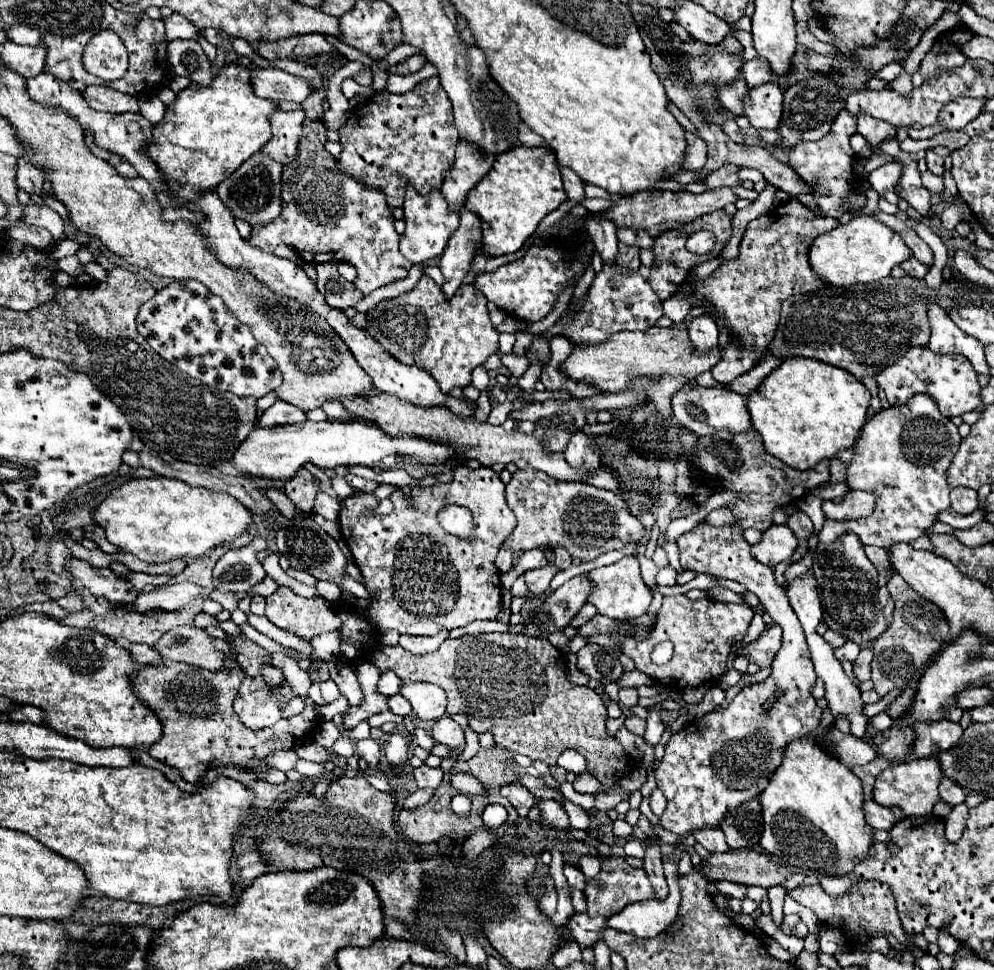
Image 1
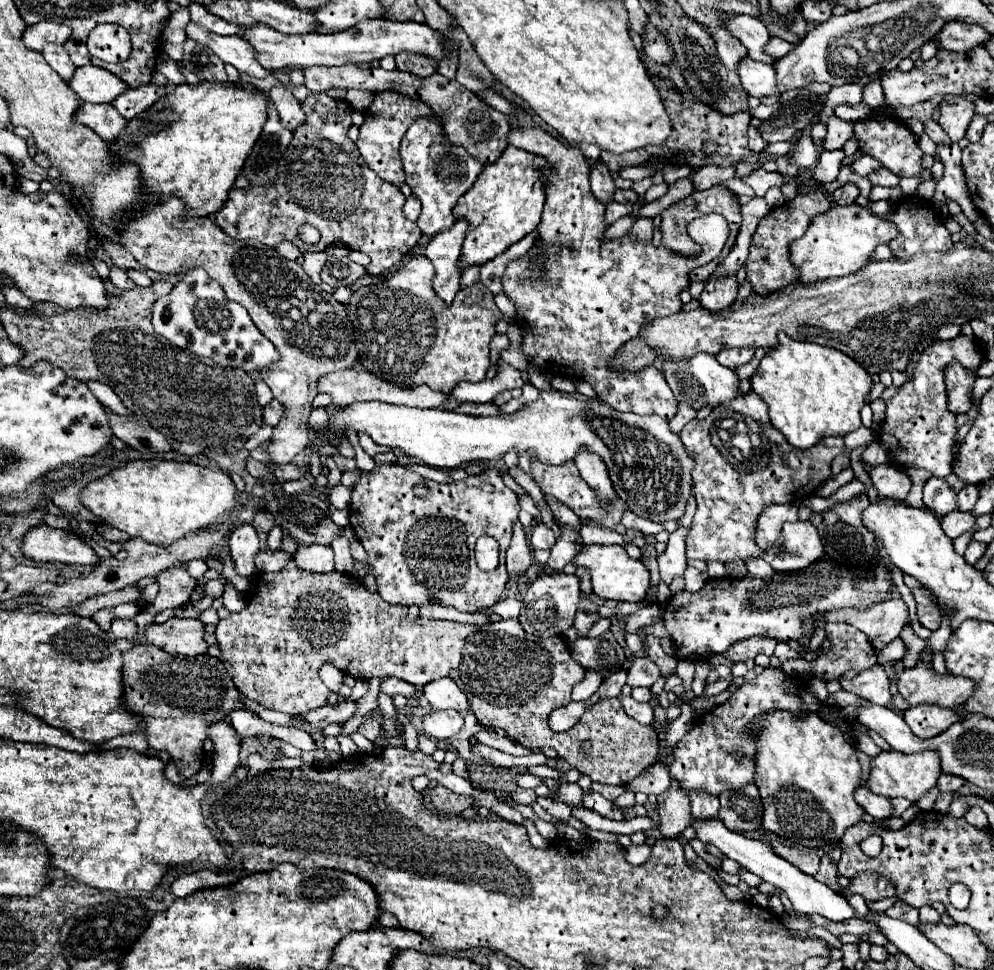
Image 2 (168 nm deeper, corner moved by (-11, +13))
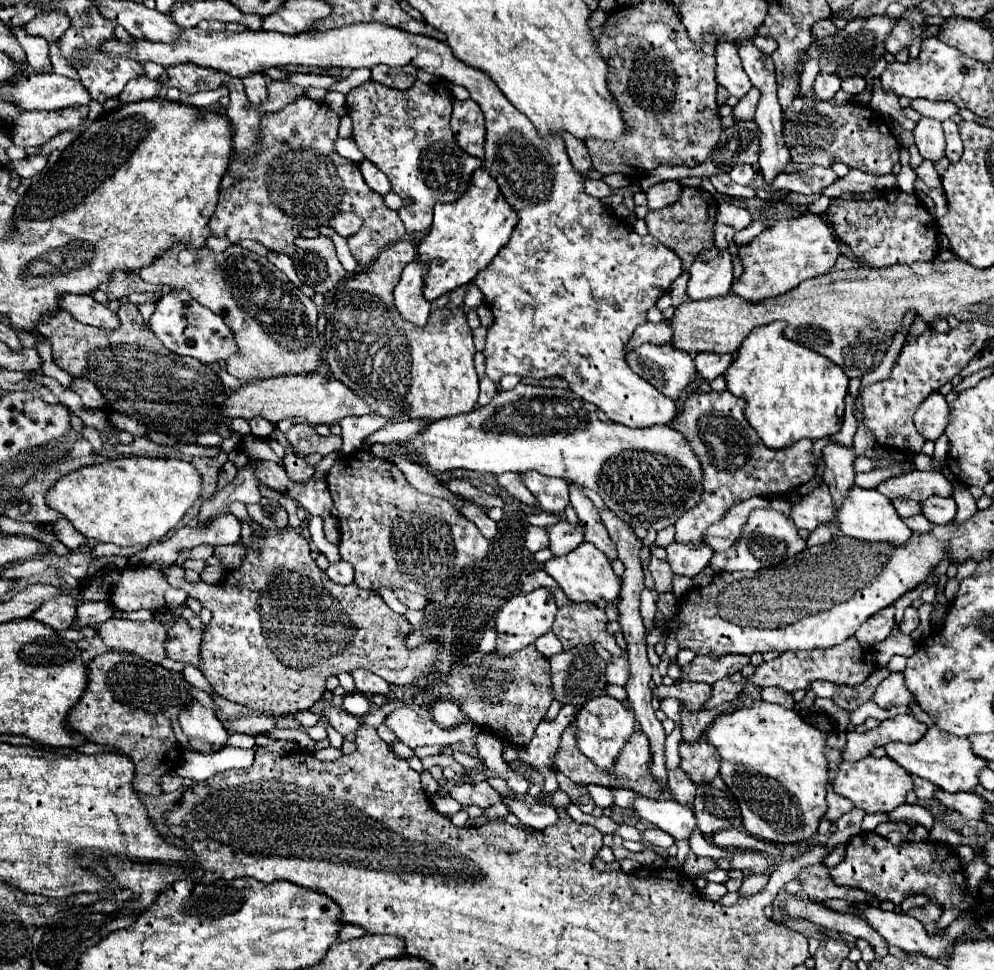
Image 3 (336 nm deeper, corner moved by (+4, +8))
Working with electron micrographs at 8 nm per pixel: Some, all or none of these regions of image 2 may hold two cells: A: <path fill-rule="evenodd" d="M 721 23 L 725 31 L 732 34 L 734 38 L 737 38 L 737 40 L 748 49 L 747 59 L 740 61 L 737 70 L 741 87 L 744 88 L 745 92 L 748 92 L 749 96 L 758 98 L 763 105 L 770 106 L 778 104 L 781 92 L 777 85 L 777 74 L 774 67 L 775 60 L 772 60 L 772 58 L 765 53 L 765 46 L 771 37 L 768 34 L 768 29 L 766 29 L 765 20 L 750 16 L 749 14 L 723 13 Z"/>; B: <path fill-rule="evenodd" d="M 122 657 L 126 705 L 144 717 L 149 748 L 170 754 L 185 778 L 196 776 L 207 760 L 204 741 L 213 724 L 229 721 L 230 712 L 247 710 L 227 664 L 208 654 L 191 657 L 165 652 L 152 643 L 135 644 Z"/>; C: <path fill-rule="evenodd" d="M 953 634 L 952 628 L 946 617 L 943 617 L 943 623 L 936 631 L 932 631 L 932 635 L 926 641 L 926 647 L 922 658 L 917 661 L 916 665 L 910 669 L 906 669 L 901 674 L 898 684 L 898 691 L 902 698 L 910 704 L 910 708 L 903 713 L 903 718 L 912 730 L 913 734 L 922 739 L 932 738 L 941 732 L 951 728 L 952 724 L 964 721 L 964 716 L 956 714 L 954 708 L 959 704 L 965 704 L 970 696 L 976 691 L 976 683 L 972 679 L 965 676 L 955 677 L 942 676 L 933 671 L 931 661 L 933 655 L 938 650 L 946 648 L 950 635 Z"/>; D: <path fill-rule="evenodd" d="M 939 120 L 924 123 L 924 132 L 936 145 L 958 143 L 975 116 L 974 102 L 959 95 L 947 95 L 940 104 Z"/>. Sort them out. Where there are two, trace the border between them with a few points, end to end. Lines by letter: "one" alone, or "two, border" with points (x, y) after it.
A: two, border (748, 57), (761, 61), (773, 65)
B: one
C: two, border (910, 705), (933, 703), (953, 709)
D: two, border (937, 121), (937, 124), (952, 143)

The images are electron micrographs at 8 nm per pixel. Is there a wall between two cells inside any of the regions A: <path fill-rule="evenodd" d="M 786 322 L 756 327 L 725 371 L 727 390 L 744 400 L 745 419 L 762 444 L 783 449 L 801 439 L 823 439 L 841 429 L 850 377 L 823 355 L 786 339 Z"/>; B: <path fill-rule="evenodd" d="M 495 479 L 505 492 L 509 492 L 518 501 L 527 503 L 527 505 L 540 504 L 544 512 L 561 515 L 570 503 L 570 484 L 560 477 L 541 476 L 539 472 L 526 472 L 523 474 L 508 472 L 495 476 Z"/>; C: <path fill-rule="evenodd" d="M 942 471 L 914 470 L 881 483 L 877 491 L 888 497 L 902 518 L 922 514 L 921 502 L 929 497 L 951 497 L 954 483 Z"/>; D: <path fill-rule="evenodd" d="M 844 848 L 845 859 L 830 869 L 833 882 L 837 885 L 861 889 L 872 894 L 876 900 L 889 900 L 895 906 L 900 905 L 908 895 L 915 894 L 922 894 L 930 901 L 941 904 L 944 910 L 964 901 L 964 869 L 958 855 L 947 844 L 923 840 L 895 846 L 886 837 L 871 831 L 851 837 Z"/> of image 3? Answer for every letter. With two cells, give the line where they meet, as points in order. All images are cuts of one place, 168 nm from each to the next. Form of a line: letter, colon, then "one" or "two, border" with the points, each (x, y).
A: one
B: two, border (521, 474), (520, 479), (522, 483), (538, 503)
C: two, border (891, 500), (895, 497), (903, 496), (916, 500), (919, 504)
D: one

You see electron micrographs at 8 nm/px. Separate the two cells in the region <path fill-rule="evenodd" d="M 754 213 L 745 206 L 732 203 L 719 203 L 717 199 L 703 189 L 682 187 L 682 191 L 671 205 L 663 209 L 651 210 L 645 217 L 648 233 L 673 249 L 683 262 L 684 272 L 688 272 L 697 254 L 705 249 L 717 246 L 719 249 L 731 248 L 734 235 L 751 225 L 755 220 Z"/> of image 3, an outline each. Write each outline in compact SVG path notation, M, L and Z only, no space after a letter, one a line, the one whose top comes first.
M683 186L677 201L663 209L647 213L644 220L649 228L648 233L655 237L656 241L661 241L666 247L673 249L683 262L684 272L688 272L698 253L714 247L713 227L719 204L711 193L701 188Z
M720 203L713 227L714 246L719 249L731 248L734 235L752 224L755 220L753 215L745 206Z

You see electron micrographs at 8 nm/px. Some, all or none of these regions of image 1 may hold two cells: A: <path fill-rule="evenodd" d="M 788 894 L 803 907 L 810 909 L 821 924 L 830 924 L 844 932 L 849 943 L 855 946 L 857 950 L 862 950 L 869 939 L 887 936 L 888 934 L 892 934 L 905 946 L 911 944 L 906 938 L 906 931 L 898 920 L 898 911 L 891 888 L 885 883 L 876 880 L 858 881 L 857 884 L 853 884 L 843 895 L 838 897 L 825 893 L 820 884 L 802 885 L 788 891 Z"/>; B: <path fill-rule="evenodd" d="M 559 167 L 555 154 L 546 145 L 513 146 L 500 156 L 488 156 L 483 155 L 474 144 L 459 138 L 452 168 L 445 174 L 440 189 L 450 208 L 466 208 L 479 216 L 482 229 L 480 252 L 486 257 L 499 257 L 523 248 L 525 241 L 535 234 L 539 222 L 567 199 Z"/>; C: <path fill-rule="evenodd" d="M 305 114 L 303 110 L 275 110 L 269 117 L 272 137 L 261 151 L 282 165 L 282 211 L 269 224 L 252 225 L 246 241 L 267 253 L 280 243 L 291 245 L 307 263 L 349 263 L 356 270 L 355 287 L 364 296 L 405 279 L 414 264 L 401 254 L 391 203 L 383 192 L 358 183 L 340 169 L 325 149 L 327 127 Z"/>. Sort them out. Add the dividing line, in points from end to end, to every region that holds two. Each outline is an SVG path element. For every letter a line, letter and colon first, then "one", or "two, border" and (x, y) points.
A: one
B: two, border (496, 156), (488, 171), (467, 194), (464, 199), (464, 207)
C: two, border (306, 116), (301, 124), (301, 134), (296, 154), (287, 164), (282, 166)

